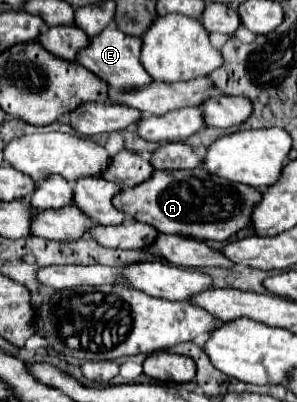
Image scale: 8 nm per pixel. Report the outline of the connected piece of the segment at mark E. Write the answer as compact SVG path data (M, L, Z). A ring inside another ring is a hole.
M116 26L106 28L100 36L90 40L90 46L84 48L78 54L78 64L82 64L84 68L88 68L90 72L94 72L96 76L100 76L110 88L118 90L118 92L128 92L128 90L138 90L144 88L144 84L152 84L152 76L142 68L140 62L140 38L136 36L126 36L124 32L120 32Z

